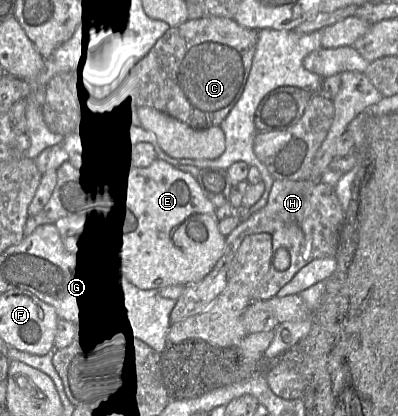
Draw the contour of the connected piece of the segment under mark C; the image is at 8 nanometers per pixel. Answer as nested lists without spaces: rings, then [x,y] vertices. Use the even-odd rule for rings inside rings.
[[[207,16],[200,19],[188,19],[176,27],[170,27],[163,36],[155,43],[148,55],[137,65],[130,77],[130,90],[137,110],[160,111],[174,117],[195,130],[208,129],[220,126],[231,109],[241,97],[247,82],[252,60],[255,54],[259,30],[248,29],[238,25],[235,20],[217,16]]]

